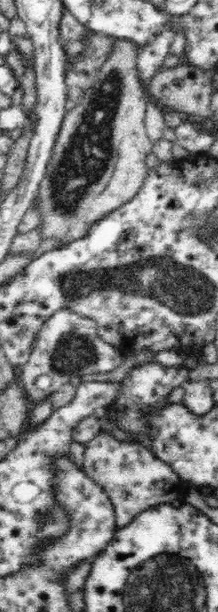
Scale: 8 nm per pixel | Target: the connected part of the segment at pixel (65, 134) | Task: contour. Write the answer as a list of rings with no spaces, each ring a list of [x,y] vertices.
[[[115,36],[114,50],[98,70],[94,83],[85,93],[85,98],[81,99],[75,108],[66,111],[47,172],[32,204],[33,209],[39,211],[39,238],[41,242],[47,239],[55,240],[57,245],[54,249],[66,247],[69,243],[83,238],[94,222],[129,202],[143,186],[148,170],[145,160],[153,142],[147,142],[150,138],[144,125],[146,82],[139,77],[137,69],[137,59],[142,50],[143,47],[135,41]]]

